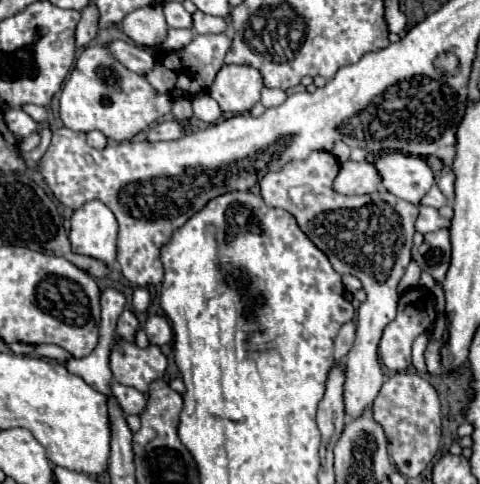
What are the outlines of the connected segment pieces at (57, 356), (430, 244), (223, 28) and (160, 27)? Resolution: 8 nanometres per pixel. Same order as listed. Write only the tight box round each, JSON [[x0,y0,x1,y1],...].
[[35,344,73,362],[417,230,451,286],[193,10,227,34],[121,6,167,48]]

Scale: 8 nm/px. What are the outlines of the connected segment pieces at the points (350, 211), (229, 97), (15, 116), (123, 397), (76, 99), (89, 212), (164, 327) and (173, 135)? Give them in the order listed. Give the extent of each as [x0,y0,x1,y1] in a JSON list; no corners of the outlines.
[[259,152,419,418],[209,66,263,112],[5,108,37,138],[111,382,147,416],[59,46,173,142],[71,202,117,266],[145,316,173,346],[147,120,185,142]]

